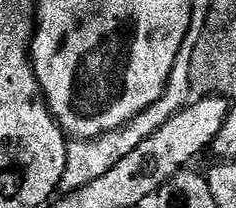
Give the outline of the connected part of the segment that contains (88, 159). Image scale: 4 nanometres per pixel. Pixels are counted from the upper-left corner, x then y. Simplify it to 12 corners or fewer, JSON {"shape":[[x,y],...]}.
{"shape":[[195,16],[165,94],[129,125],[68,143],[62,191],[111,172],[190,103]]}

